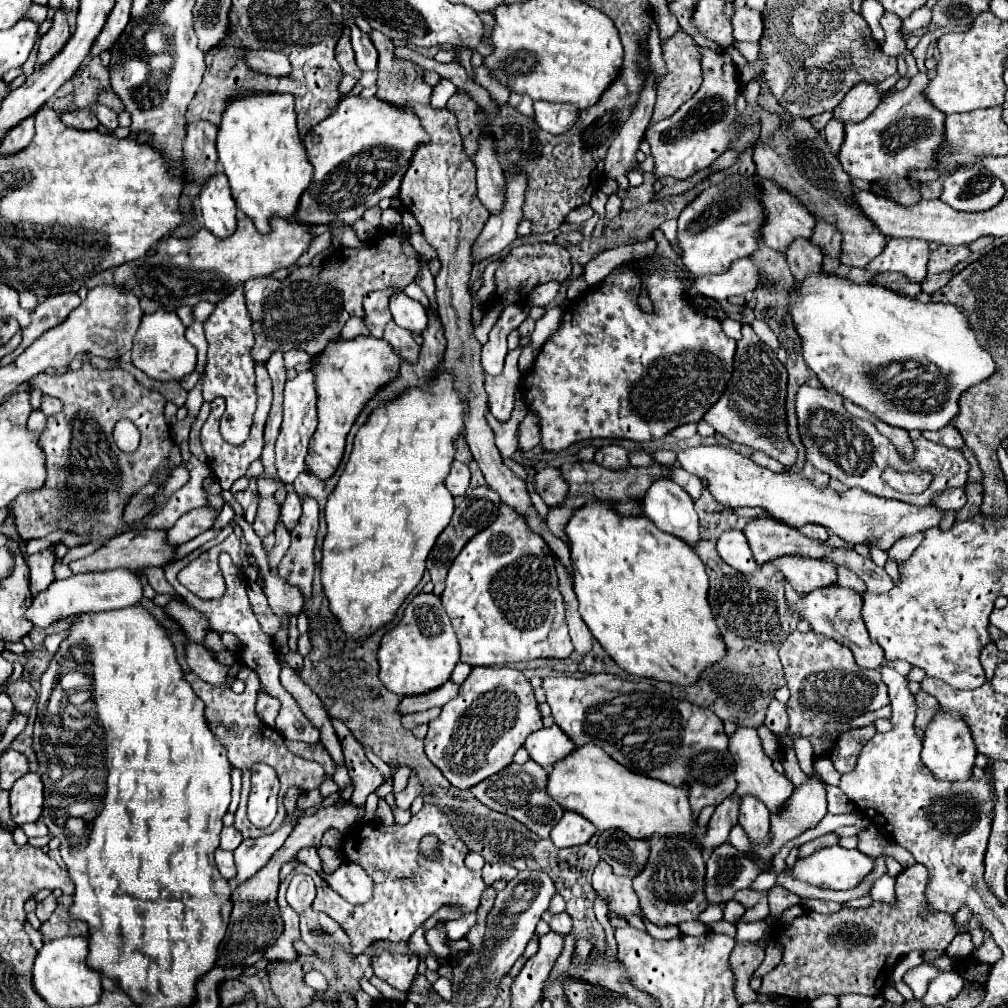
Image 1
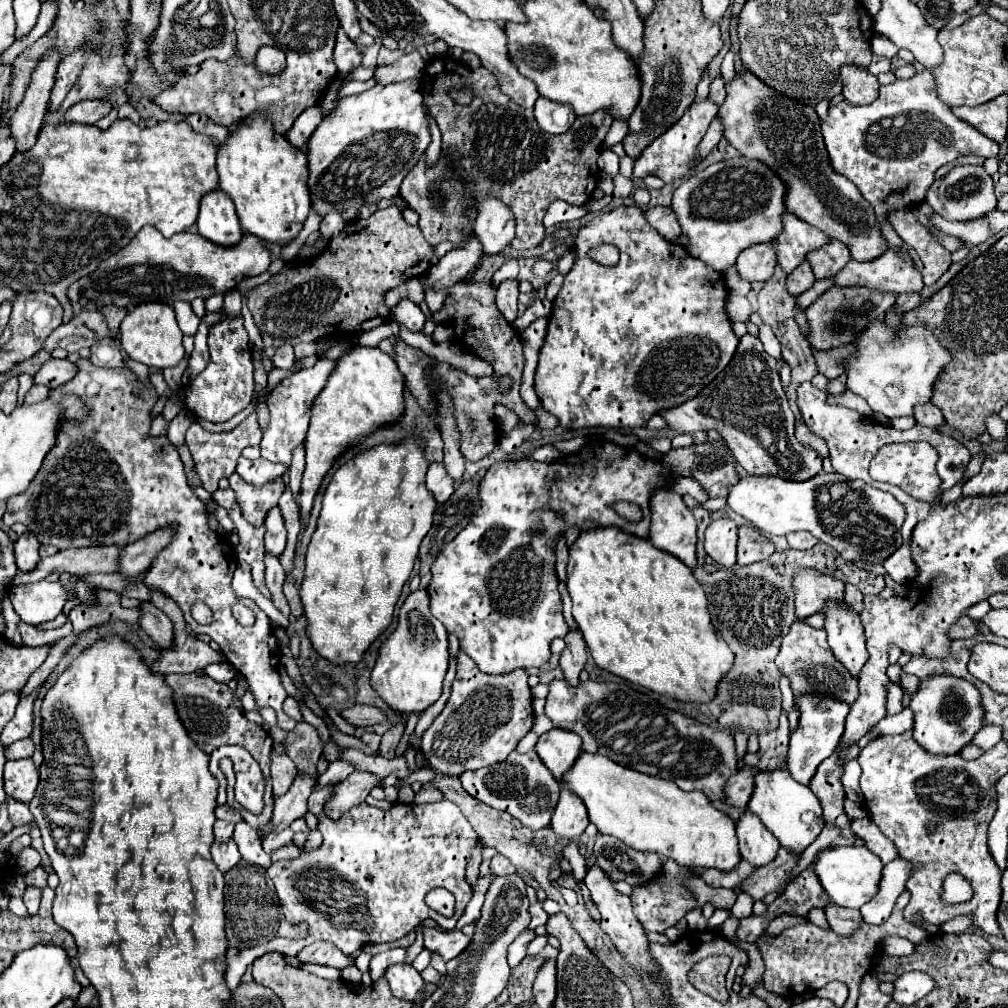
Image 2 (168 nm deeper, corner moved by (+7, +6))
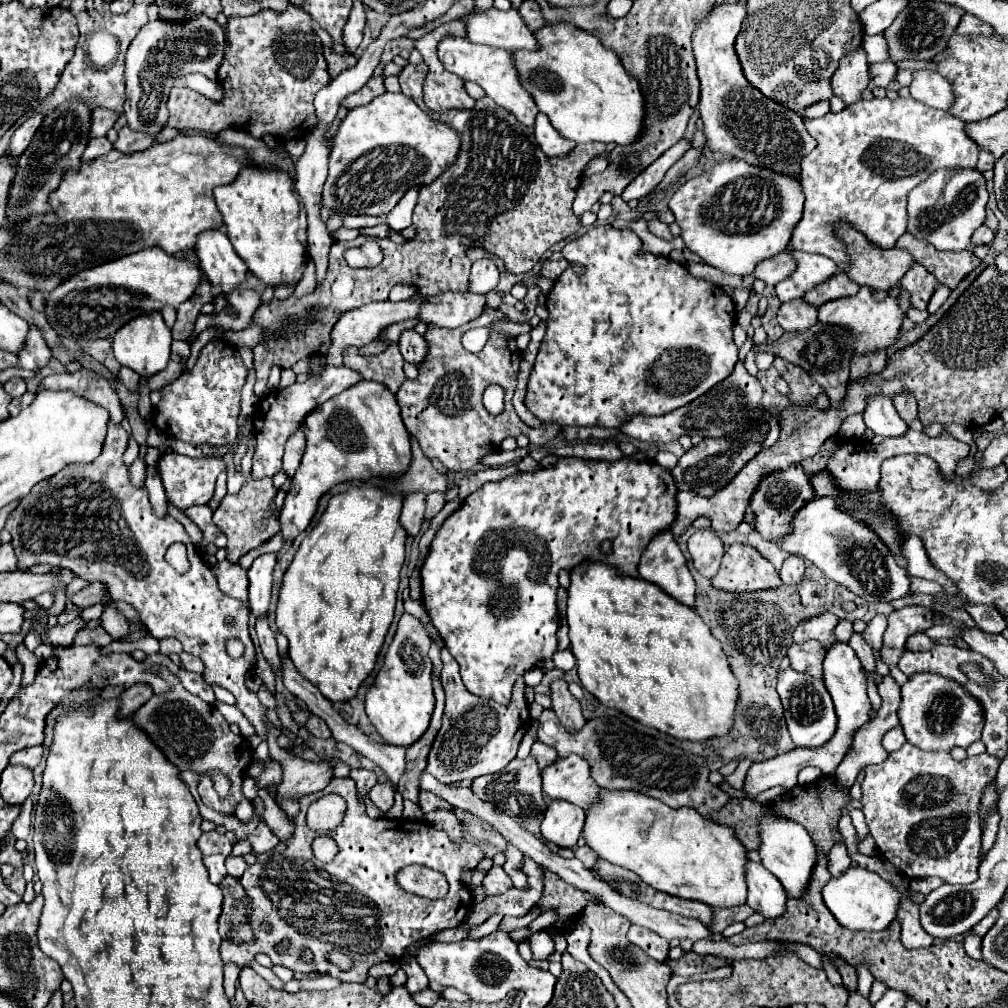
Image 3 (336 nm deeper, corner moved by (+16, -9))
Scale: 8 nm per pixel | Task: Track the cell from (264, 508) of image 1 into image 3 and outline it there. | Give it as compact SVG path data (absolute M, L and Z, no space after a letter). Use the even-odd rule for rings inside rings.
M248 480L238 494L232 496L224 496L220 506L214 512L214 522L218 524L218 528L228 536L228 560L236 564L236 560L244 554L250 552L254 548L258 548L260 544L264 544L268 538L272 538L276 532L280 532L280 526L276 520L270 522L270 518L274 516L274 496L276 496L276 488L272 484L272 480Z

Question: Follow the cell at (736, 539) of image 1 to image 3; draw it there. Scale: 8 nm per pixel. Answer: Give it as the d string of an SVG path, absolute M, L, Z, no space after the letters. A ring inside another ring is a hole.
M712 530L694 532L688 540L688 552L692 556L696 570L702 576L706 576L706 578L716 576L716 572L720 568L720 560L724 556L724 546Z

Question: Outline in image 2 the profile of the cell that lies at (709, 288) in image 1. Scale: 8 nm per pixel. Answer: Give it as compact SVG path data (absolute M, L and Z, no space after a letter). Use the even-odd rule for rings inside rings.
M759 243L747 247L737 257L737 271L747 281L767 281L777 265L777 253L773 249L773 243Z

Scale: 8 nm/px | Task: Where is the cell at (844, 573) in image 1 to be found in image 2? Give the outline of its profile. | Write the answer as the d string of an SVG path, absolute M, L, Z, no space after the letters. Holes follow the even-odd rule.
M847 585L845 587L845 603L849 605L851 611L861 613L861 609L863 609L863 595L853 585Z

